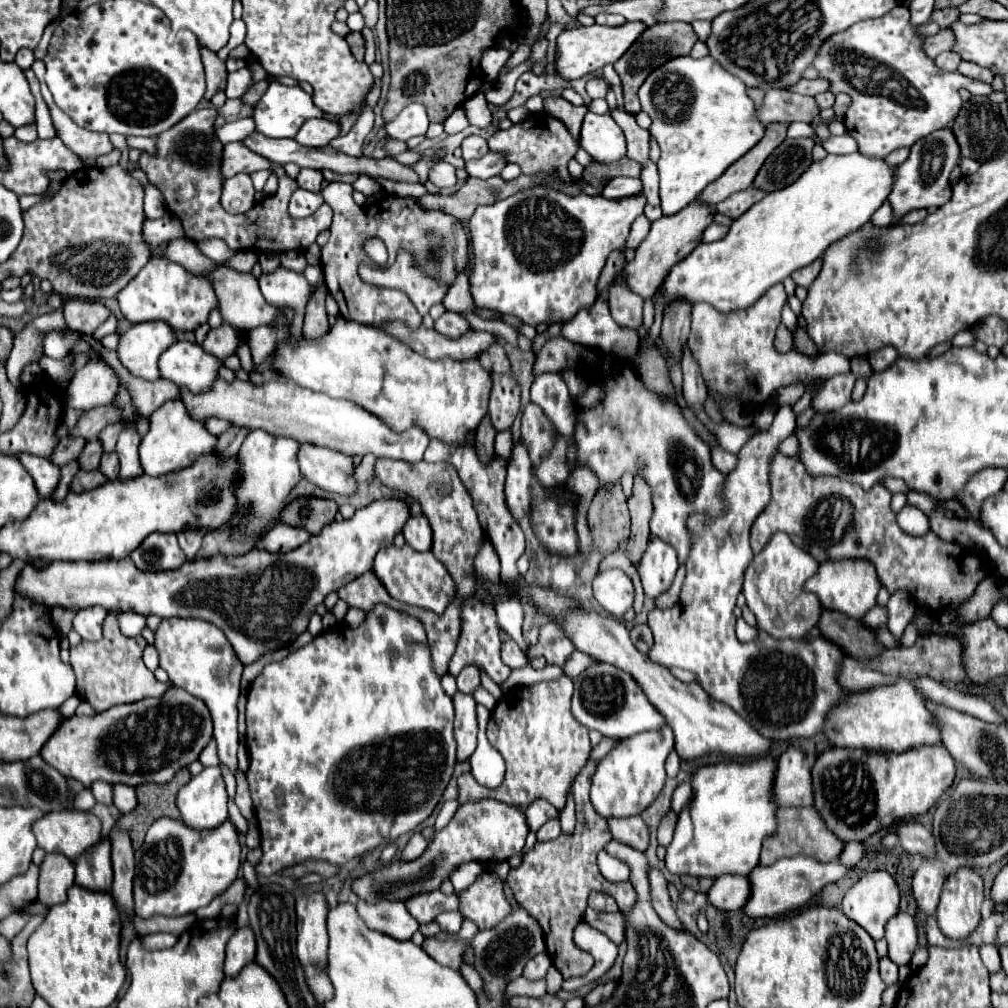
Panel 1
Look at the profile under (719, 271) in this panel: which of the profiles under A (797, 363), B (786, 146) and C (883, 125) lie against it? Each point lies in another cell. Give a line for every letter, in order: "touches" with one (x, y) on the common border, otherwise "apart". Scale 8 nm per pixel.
A: touches (735, 309)
B: touches (792, 182)
C: touches (869, 155)

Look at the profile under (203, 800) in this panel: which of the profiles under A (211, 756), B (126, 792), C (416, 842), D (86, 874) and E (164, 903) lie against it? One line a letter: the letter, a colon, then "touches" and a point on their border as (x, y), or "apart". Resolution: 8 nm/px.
A: touches (211, 766)
B: apart
C: apart
D: apart
E: touches (201, 829)

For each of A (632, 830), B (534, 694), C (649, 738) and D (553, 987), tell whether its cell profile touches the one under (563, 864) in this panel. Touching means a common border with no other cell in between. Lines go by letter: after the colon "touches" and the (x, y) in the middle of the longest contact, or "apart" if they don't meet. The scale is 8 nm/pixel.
A: touches (610, 829)
B: touches (577, 775)
C: touches (589, 795)
D: touches (558, 971)

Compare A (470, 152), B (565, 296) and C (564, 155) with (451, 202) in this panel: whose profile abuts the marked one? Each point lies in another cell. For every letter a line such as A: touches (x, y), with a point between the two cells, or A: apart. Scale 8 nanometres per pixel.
A: apart
B: touches (500, 199)
C: touches (535, 173)

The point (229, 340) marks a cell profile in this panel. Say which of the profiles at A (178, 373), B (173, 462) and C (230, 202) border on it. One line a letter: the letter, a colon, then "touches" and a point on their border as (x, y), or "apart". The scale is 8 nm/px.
A: touches (211, 353)
B: apart
C: apart

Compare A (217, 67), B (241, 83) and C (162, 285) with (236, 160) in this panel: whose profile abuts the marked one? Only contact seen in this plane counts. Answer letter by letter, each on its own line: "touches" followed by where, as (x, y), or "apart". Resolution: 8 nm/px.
A: apart
B: apart
C: apart

